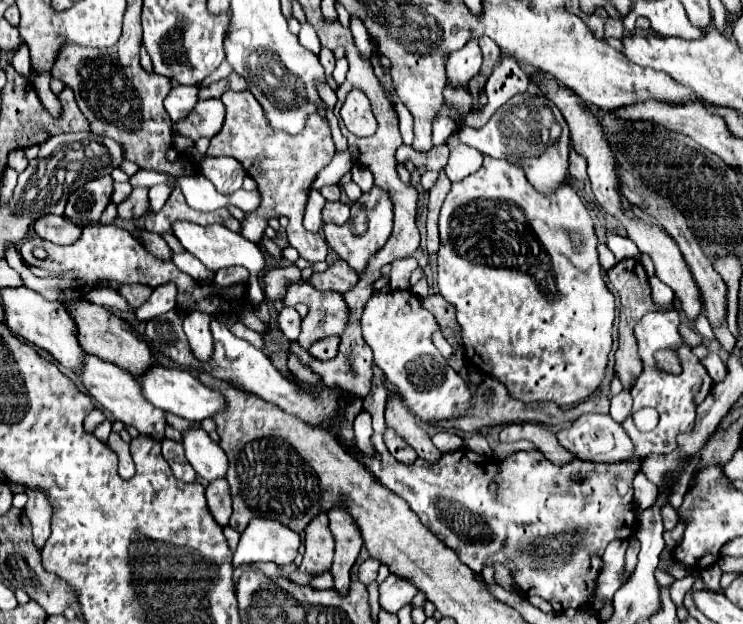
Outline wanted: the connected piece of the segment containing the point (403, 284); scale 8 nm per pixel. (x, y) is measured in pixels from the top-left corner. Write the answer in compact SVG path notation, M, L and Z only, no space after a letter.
M413 256L395 260L391 264L391 290L407 290L409 288L409 276L417 268L417 260Z

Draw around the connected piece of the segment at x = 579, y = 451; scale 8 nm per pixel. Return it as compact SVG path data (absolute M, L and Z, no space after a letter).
M583 414L579 420L575 420L569 428L559 430L557 434L559 444L569 450L573 456L577 456L579 460L585 462L601 462L601 464L619 464L619 462L627 462L633 456L633 442L629 438L629 434L625 432L625 428L615 422L609 414Z

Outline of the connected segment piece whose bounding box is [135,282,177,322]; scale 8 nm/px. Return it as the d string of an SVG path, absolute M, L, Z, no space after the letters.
M169 282L169 284L161 284L153 290L151 298L147 300L147 304L143 304L141 308L137 308L135 316L141 320L141 322L147 322L151 320L153 316L161 316L165 312L169 312L171 308L177 308L177 286L175 282Z

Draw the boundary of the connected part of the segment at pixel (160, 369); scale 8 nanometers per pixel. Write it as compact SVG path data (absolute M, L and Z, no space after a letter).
M153 364L143 374L139 374L137 380L141 384L141 392L147 402L151 402L153 406L157 406L165 412L173 412L189 422L201 422L205 418L211 418L215 412L219 412L223 408L221 394L203 386L191 372L181 370L181 368L165 368L161 364Z

